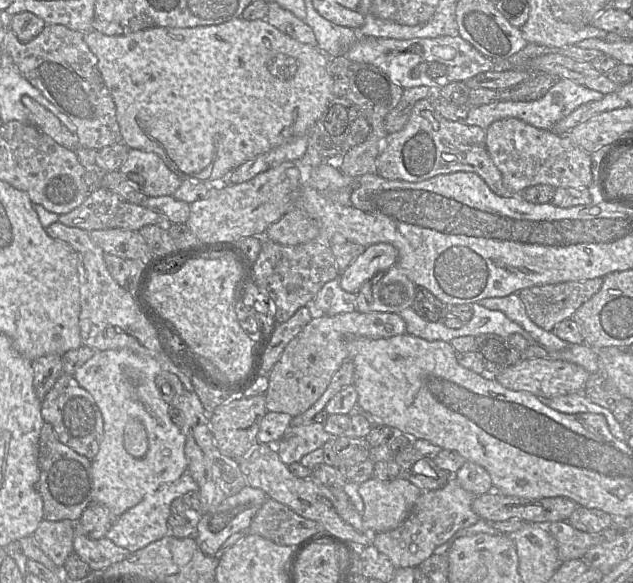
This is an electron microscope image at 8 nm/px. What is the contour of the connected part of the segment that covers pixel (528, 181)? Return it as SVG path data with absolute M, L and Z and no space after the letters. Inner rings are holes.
M505 118L493 122L486 129L485 142L504 185L513 195L535 185L588 188L593 184L590 154L574 145L567 136L538 129L516 118Z

